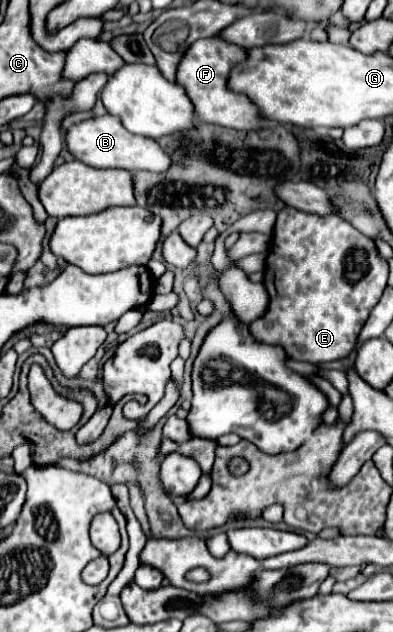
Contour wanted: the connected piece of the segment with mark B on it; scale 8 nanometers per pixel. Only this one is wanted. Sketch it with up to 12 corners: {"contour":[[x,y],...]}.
{"contour":[[116,117],[84,119],[64,135],[90,167],[166,171],[154,139],[122,129]]}

